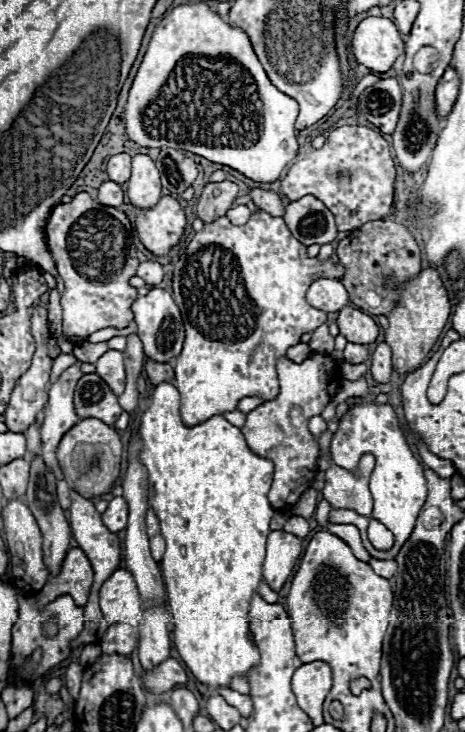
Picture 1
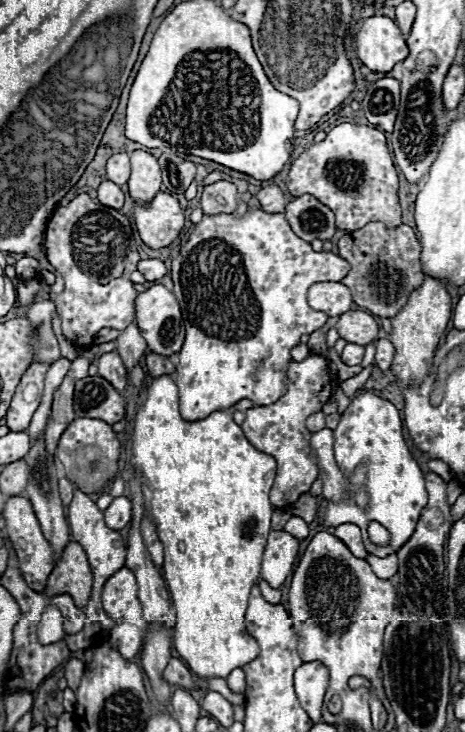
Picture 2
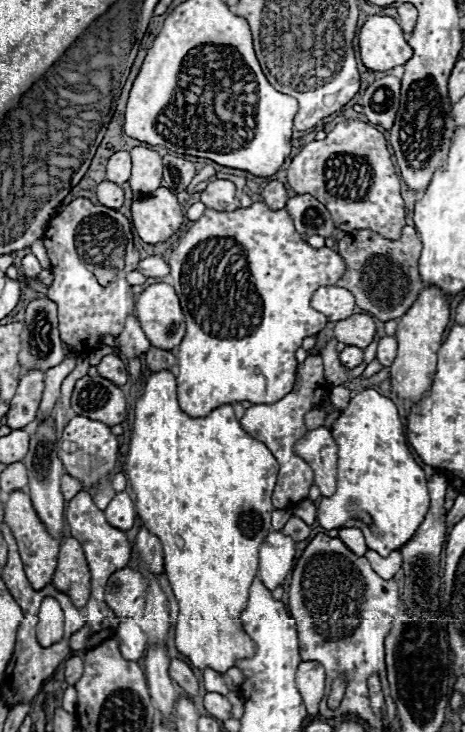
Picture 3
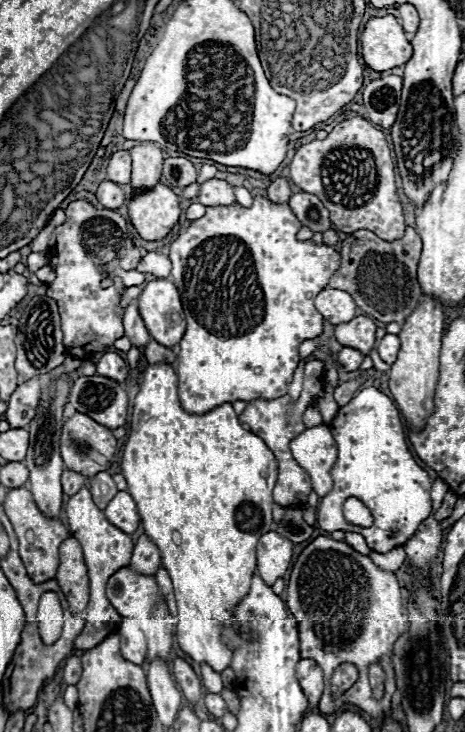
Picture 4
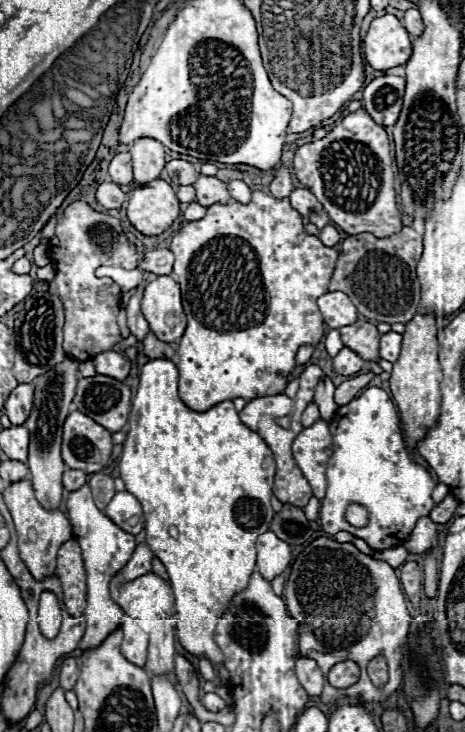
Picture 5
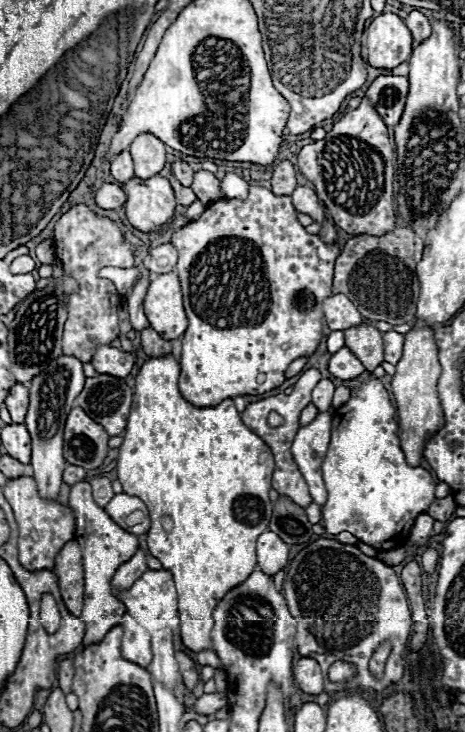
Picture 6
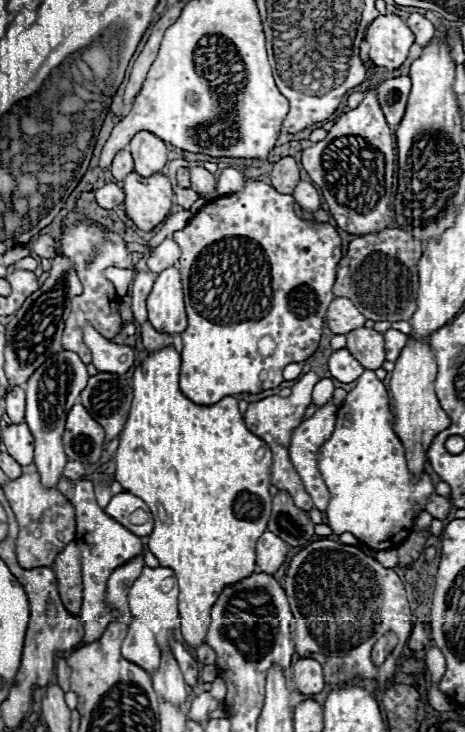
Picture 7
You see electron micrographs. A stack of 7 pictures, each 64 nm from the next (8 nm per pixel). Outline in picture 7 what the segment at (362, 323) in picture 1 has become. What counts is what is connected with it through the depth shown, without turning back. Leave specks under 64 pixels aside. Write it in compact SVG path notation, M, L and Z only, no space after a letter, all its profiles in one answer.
M358 328L358 330L348 332L346 348L366 370L376 370L386 360L384 338L374 328Z

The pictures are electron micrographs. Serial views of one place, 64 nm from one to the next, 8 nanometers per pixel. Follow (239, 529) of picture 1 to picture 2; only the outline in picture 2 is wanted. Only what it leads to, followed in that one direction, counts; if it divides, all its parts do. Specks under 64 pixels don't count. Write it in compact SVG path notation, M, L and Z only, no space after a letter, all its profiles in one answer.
M160 376L156 380L152 380L150 388L148 388L148 398L146 402L140 406L138 414L136 414L136 424L134 424L134 454L132 454L132 468L134 472L140 476L140 484L142 484L142 492L144 492L144 504L146 504L146 516L150 516L156 526L158 526L158 536L164 544L164 564L162 564L163 578L166 578L168 590L172 594L172 604L176 610L176 628L174 628L174 646L178 650L178 654L182 656L182 660L186 660L188 668L198 674L200 678L208 680L208 678L228 678L228 674L236 668L244 668L250 660L258 658L258 644L256 640L246 632L244 628L244 616L246 616L246 608L248 608L248 596L252 586L258 582L260 578L260 564L262 564L262 548L266 546L266 536L270 534L270 518L274 512L274 506L268 500L274 476L276 476L276 460L260 450L256 450L246 436L242 434L242 428L232 420L236 408L228 408L228 410L218 410L214 414L210 414L204 420L196 420L196 422L188 422L180 416L178 410L178 388L172 382L170 376Z

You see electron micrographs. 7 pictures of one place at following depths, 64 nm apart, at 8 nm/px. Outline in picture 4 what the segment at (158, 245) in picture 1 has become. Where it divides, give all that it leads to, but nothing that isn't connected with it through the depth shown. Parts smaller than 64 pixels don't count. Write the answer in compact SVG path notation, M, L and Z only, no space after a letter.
M164 184L136 194L128 204L128 216L144 240L162 240L178 224L180 200Z

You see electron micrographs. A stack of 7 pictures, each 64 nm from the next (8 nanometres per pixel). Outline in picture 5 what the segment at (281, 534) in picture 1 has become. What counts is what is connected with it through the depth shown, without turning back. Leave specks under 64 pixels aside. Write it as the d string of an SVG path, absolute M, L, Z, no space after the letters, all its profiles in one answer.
M266 532L258 536L256 550L258 550L256 566L258 572L266 576L266 580L274 580L278 574L282 574L292 560L290 544L280 540L274 532Z

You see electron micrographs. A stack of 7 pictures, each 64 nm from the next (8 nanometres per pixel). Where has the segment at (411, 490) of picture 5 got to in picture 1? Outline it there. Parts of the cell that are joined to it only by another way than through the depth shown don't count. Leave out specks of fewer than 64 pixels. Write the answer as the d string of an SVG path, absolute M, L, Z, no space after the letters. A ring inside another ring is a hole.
M362 402L358 406L352 406L342 416L340 426L338 426L338 430L332 438L332 444L330 444L330 456L332 456L334 464L344 468L344 470L358 470L358 462L364 454L372 454L376 458L376 466L370 474L370 492L372 492L372 498L374 498L372 516L360 516L354 510L330 510L330 522L334 522L334 524L354 524L360 530L362 544L366 546L366 550L370 552L372 558L394 560L394 556L398 554L398 550L410 538L410 534L414 530L414 522L416 522L416 516L418 516L420 508L426 502L428 488L426 488L424 468L420 466L420 462L414 458L410 446L406 444L404 432L400 430L396 412L392 410L390 404L376 406L372 402ZM370 520L382 522L394 534L396 542L390 550L382 552L382 550L372 548L372 544L366 536L366 528L368 528Z

